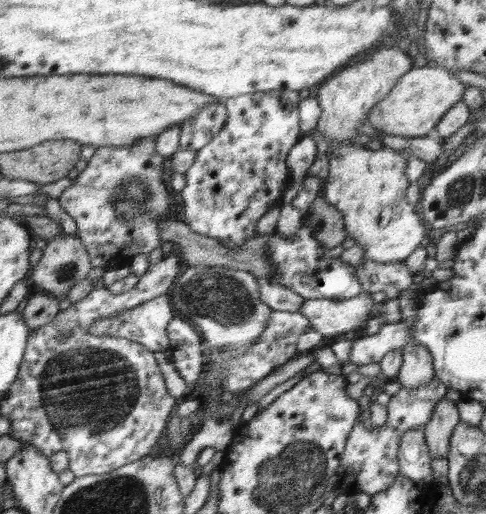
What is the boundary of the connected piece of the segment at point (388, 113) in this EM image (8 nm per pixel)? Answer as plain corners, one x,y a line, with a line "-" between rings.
432,63
425,67
413,67
413,70
409,70
396,82
387,97
373,106
365,121
383,134
422,137
434,133
441,118
453,105
463,100
465,88
467,86
454,77
453,71
448,68

